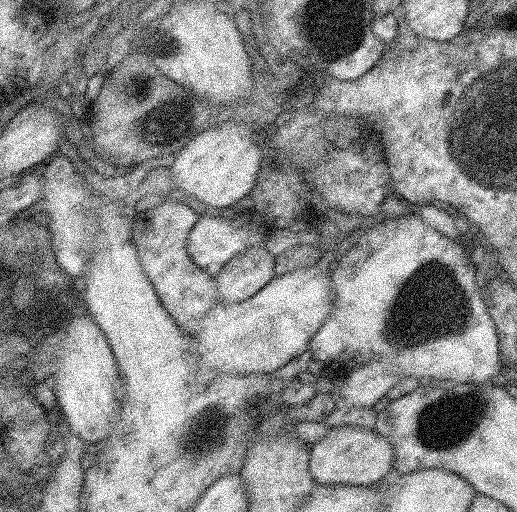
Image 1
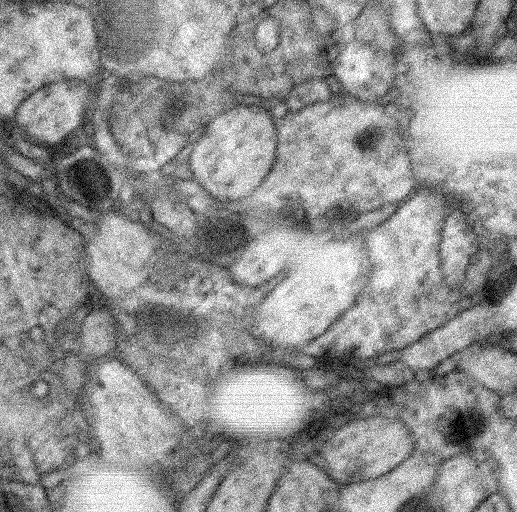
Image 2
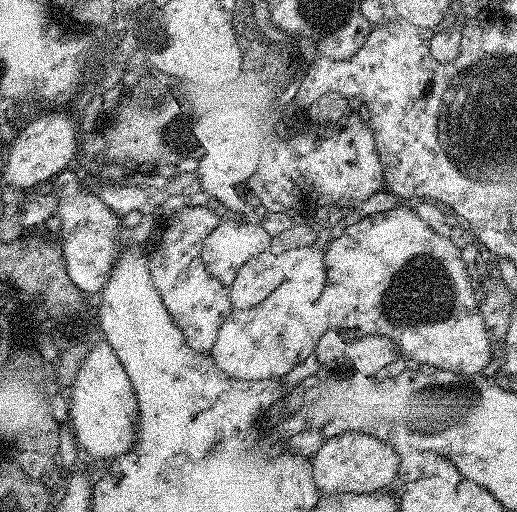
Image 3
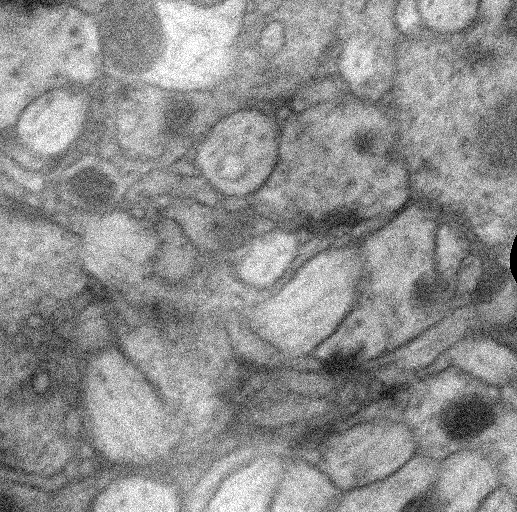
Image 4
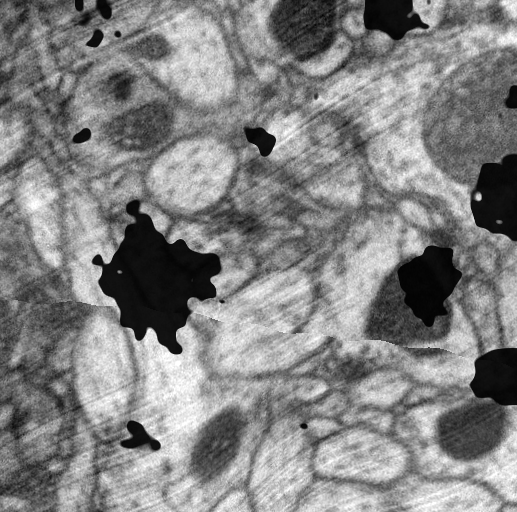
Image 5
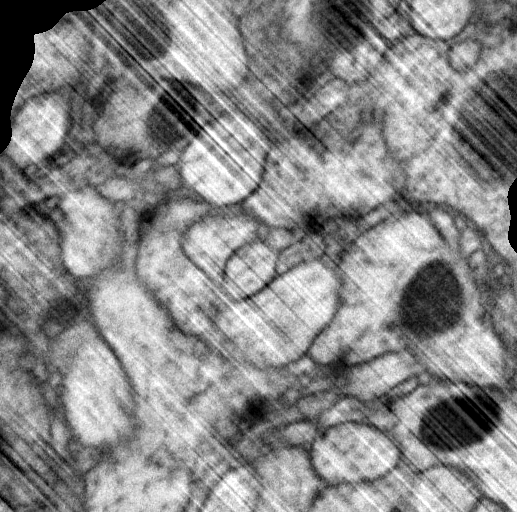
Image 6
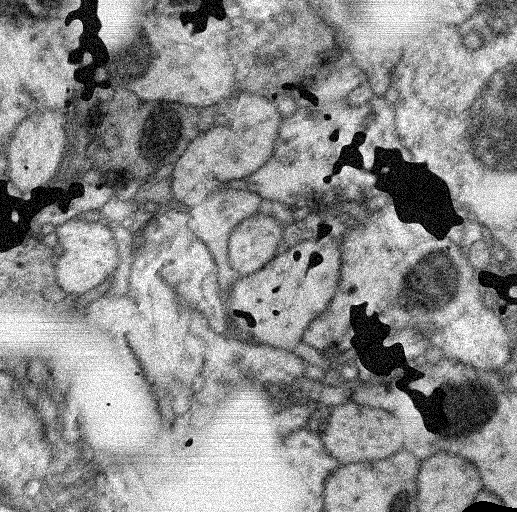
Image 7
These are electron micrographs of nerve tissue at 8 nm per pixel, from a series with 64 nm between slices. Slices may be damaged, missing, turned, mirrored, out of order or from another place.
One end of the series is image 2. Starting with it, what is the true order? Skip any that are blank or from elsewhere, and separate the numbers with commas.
2, 4, 7, 6, 3, 1, 5

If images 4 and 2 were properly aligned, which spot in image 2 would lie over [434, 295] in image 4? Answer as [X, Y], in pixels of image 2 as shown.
[440, 295]

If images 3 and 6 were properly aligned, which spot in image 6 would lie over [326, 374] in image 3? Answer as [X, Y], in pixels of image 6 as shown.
[322, 371]

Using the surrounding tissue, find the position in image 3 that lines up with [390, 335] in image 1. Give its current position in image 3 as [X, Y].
[379, 317]

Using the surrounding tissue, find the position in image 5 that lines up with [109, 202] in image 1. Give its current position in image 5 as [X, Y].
[85, 202]

